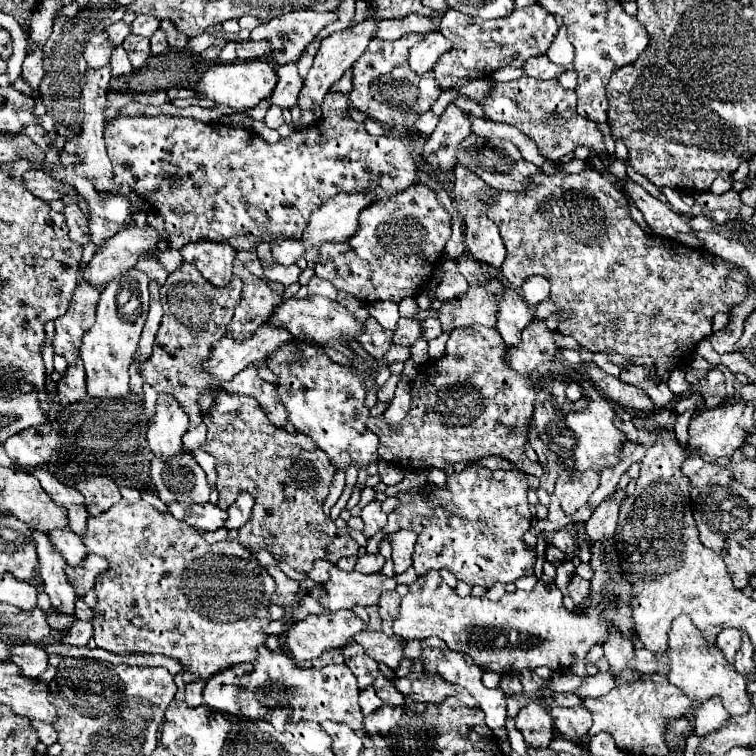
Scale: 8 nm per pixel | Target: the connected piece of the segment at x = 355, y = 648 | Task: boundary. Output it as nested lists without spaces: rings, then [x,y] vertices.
[[[350,643],[342,651],[344,651],[344,663],[352,669],[352,673],[358,679],[358,687],[366,689],[368,685],[372,685],[374,679],[378,677],[378,663],[366,655],[364,647],[358,643]]]

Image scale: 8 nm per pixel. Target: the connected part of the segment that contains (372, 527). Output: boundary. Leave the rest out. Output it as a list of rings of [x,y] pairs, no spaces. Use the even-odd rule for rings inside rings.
[[[374,499],[374,501],[370,501],[366,507],[362,507],[360,517],[362,517],[362,521],[364,521],[362,533],[364,533],[366,537],[372,537],[376,531],[384,529],[388,515],[382,511],[382,501],[376,501],[376,499]]]

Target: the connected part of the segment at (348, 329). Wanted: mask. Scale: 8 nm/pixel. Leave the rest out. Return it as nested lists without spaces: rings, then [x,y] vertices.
[[[306,297],[306,299],[284,301],[284,303],[280,303],[276,307],[274,315],[266,323],[288,329],[294,335],[294,339],[310,337],[318,345],[332,347],[332,349],[344,353],[350,359],[354,357],[354,351],[352,351],[350,345],[358,343],[358,337],[362,333],[362,323],[348,309],[344,309],[340,303],[334,303],[334,301],[326,299],[326,297]]]

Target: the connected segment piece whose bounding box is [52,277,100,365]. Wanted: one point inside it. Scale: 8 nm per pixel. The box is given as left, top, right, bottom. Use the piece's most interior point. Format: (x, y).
(79, 318)

